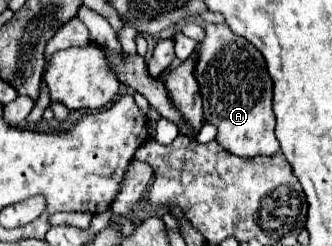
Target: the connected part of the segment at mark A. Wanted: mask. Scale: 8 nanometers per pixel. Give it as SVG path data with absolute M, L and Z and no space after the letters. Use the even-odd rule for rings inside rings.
M205 23L203 29L207 35L199 45L199 63L195 69L203 95L203 119L219 129L217 141L233 155L255 157L277 153L279 141L273 133L275 115L271 111L273 83L263 55L227 25Z

